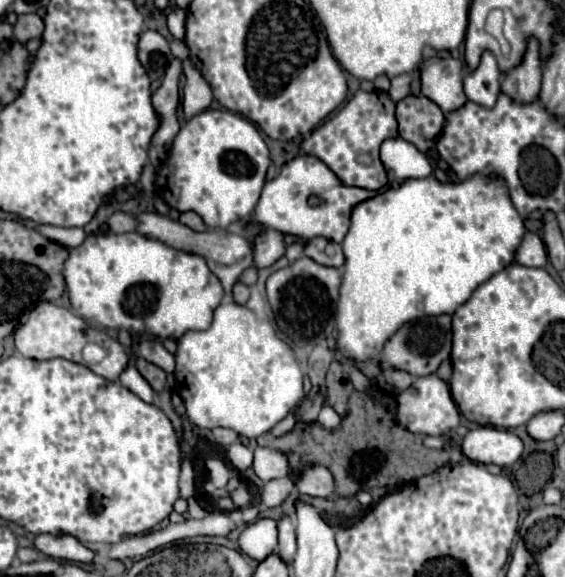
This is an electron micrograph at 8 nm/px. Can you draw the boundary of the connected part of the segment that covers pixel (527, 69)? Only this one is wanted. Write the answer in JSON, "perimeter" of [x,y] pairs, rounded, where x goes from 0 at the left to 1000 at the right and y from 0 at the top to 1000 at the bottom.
{"perimeter":[[[936,69],[933,94],[912,121],[897,125],[887,142],[887,159],[908,170],[912,177],[940,180],[954,170],[958,156],[958,101],[954,101],[954,73]]]}

